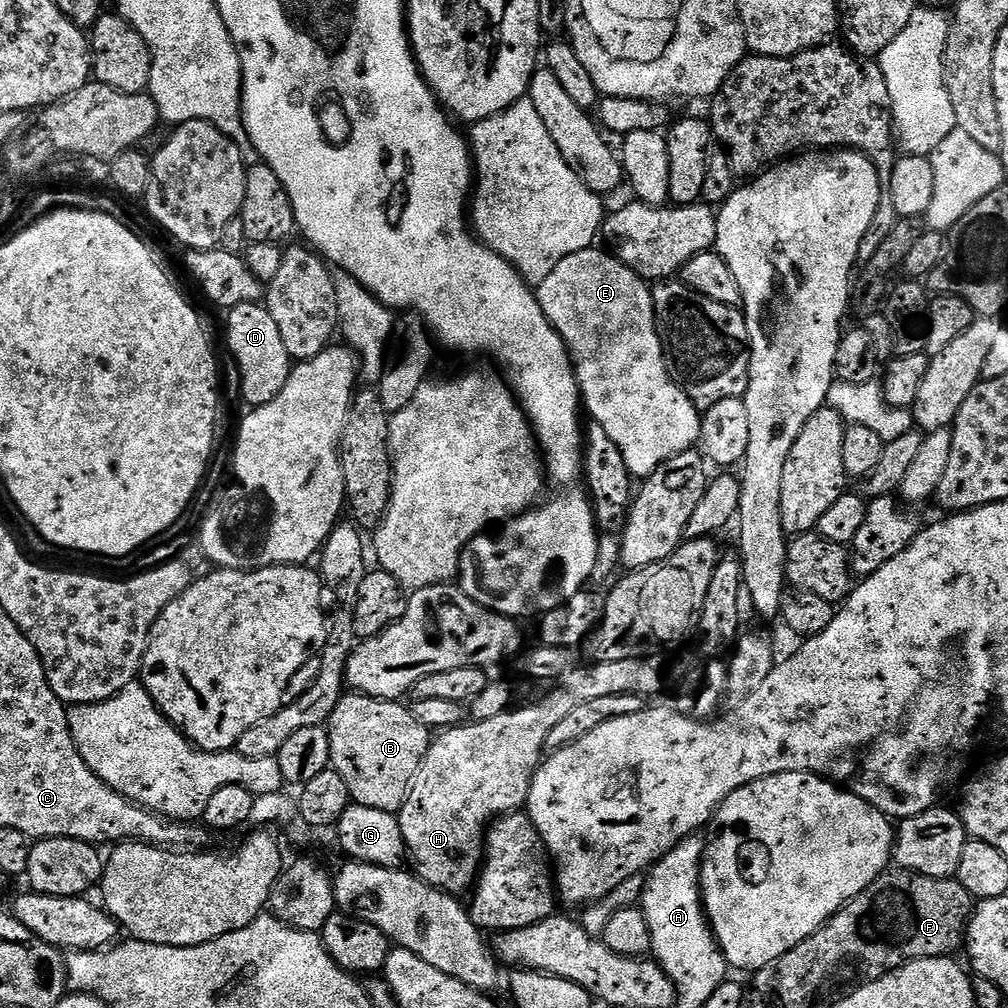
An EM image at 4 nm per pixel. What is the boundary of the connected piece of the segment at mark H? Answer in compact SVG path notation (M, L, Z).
M657 654L654 656L643 656L642 658L626 658L622 662L602 662L601 664L595 662L587 662L588 664L581 663L579 666L573 668L571 672L567 672L561 680L555 681L549 687L552 689L541 700L536 700L533 704L526 705L525 708L516 706L509 711L498 714L498 718L465 722L457 727L441 731L433 739L431 746L428 748L426 758L422 758L422 766L418 766L418 774L412 779L412 786L408 790L406 802L400 807L398 813L400 825L402 826L402 838L408 847L408 856L410 860L416 863L416 868L414 867L415 875L419 876L421 880L425 880L430 886L440 888L442 891L449 892L450 895L457 898L463 897L463 892L465 894L471 893L479 877L482 861L486 856L486 829L491 825L493 820L507 816L510 812L519 812L527 805L528 791L532 785L532 779L534 778L536 769L540 767L542 757L545 755L546 745L550 738L550 730L554 730L555 724L566 714L571 714L578 706L582 706L586 702L594 701L603 696L609 694L634 694L635 696L651 698L651 696L658 695L659 692L666 691L668 683L672 680L672 664L666 657L667 655Z

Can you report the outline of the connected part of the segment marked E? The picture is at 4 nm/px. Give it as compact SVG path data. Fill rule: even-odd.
M593 246L586 250L578 250L578 254L570 254L570 258L562 258L562 262L558 262L558 266L554 266L554 270L546 277L546 282L538 285L535 293L544 317L552 324L552 329L560 335L564 347L568 349L568 355L572 357L572 369L576 371L580 399L587 415L589 412L594 423L602 426L602 430L606 430L606 434L610 434L614 446L618 446L618 450L622 452L622 458L626 460L626 466L633 478L646 478L650 474L654 474L654 470L662 462L678 455L679 452L687 452L693 446L700 444L702 412L680 387L672 383L672 379L668 376L668 368L664 364L664 346L660 342L660 335L656 333L656 318L652 309L652 288L649 281L643 280L637 272L630 270L628 266L616 259L611 251L600 246Z

